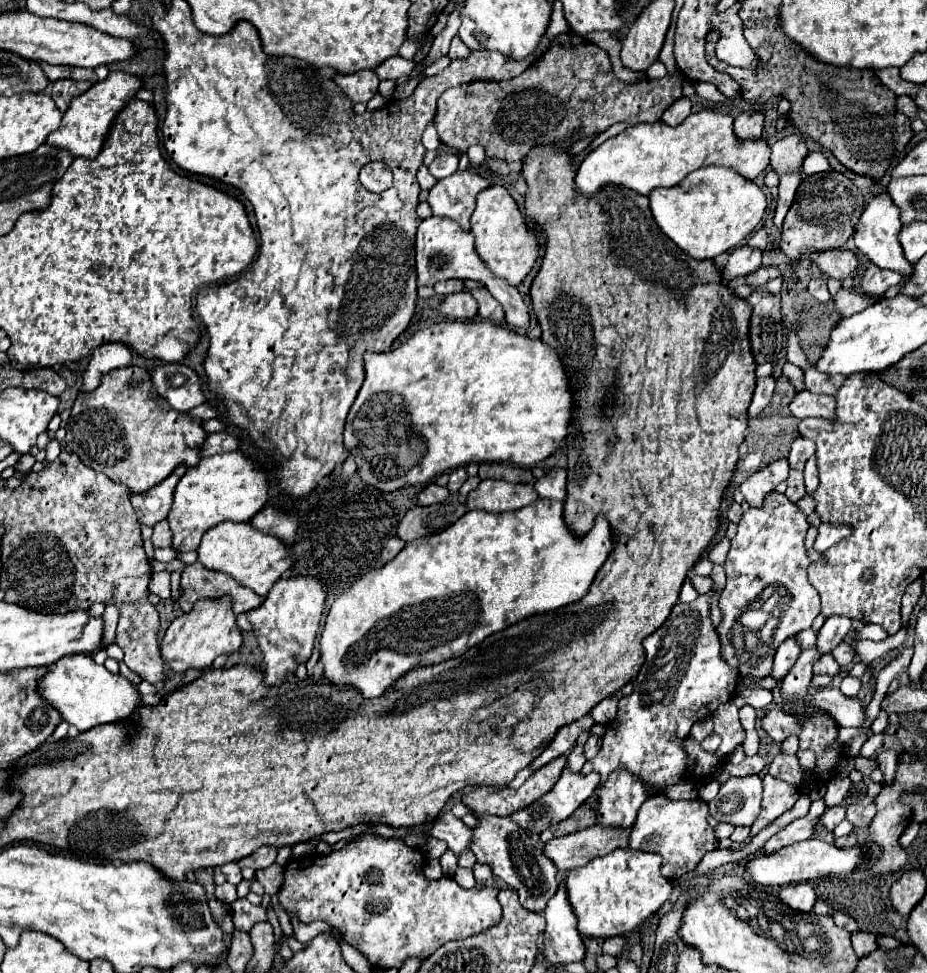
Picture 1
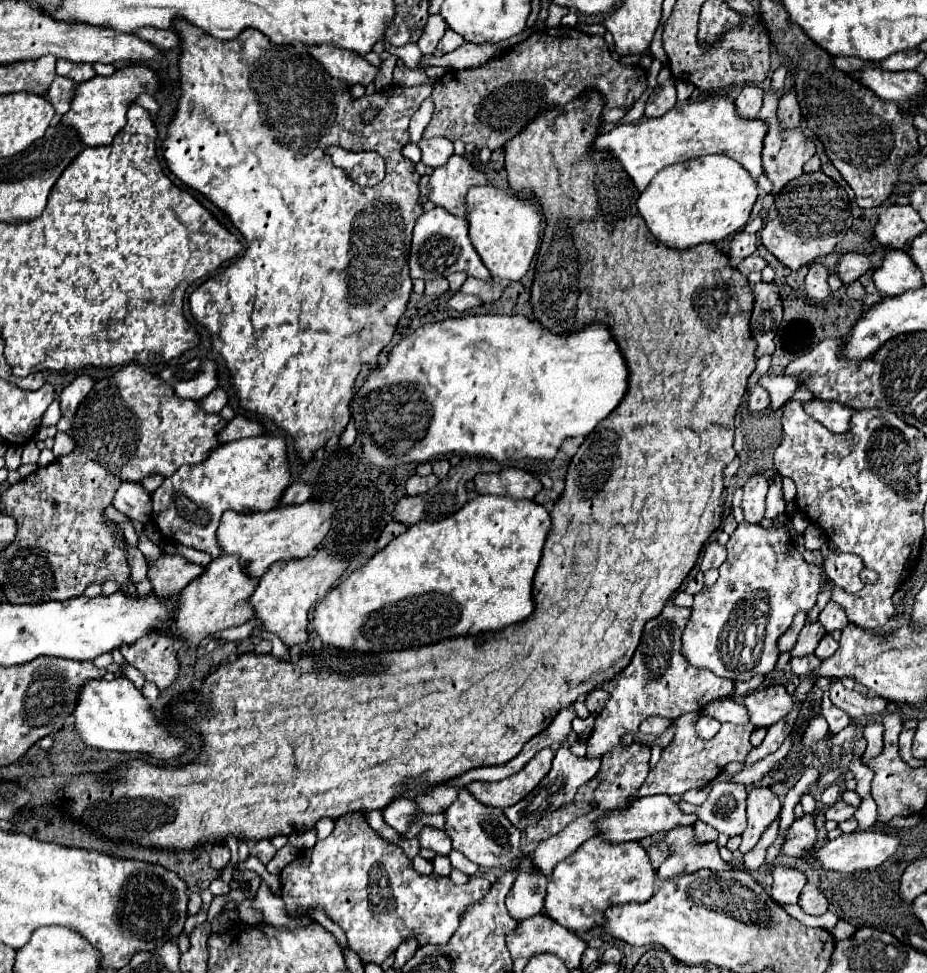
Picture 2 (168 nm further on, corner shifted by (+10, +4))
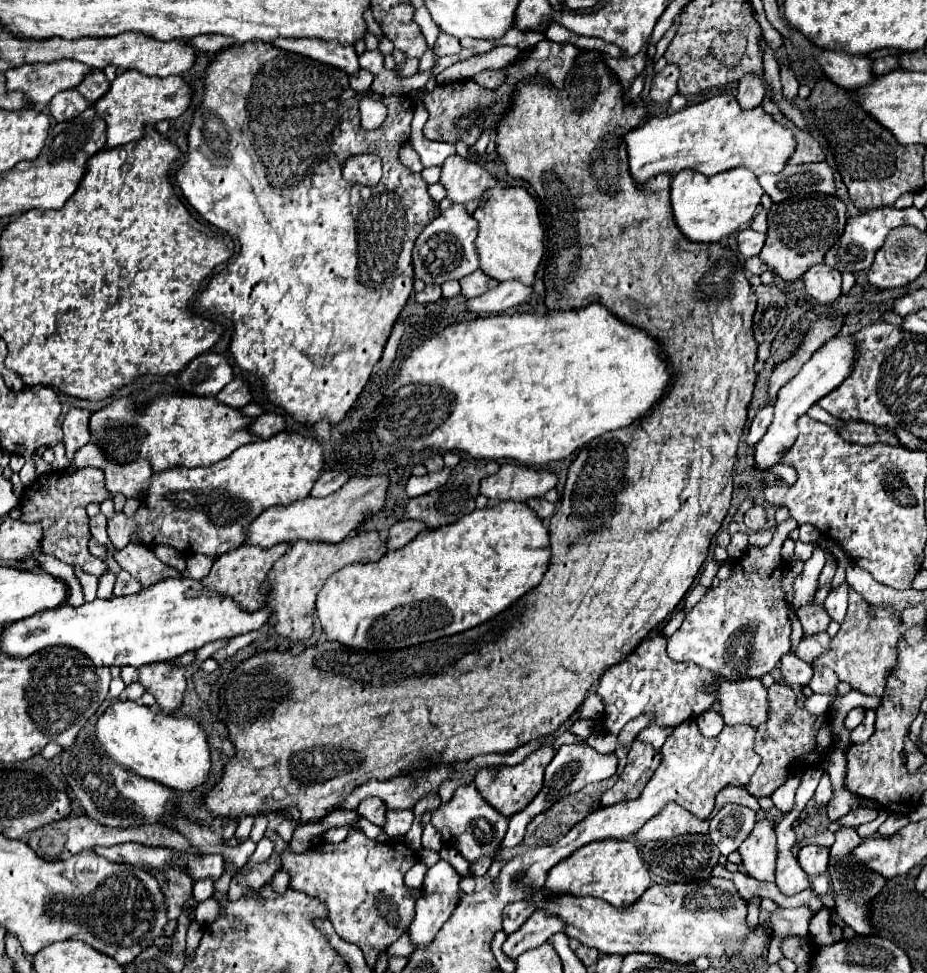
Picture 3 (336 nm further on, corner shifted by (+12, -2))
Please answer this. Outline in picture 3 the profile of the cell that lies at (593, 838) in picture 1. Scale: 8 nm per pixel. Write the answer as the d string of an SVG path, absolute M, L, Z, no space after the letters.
M667 803L639 831L635 831L635 839L639 845L645 845L649 841L669 841L671 837L707 831L709 831L707 819L697 819L677 803Z

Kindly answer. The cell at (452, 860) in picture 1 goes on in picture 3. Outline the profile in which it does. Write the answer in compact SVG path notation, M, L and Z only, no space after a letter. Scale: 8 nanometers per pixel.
M437 861L433 867L429 867L427 875L425 875L425 881L423 881L423 899L417 903L417 915L415 915L415 921L411 923L409 927L409 937L411 937L411 943L415 945L415 949L423 949L427 947L437 931L443 927L443 923L451 917L457 901L455 897L459 897L459 881L461 881L461 875L455 873L455 869L451 869L451 865L447 861Z

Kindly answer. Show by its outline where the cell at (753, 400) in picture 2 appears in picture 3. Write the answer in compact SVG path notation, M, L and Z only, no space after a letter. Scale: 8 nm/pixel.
M765 405L763 409L759 409L759 413L755 415L755 419L749 427L749 435L747 435L747 445L749 447L755 447L757 441L765 435L771 419L773 419L773 407L771 405Z

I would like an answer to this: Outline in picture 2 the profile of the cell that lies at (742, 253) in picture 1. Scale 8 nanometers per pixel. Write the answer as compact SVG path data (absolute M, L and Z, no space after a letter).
M739 231L731 241L731 257L733 259L745 259L757 251L757 235Z

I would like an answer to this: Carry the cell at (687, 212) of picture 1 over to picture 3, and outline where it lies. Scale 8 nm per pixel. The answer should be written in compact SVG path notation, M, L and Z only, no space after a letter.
M735 167L713 177L701 177L699 173L683 171L671 181L671 209L679 231L693 243L717 243L723 237L735 233L747 225L761 201L763 189L757 183L757 175Z

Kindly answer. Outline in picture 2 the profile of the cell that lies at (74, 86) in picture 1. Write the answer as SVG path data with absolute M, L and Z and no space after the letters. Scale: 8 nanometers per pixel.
M55 77L55 81L49 87L47 99L59 115L65 115L71 109L73 95L75 95L75 81L67 77Z

